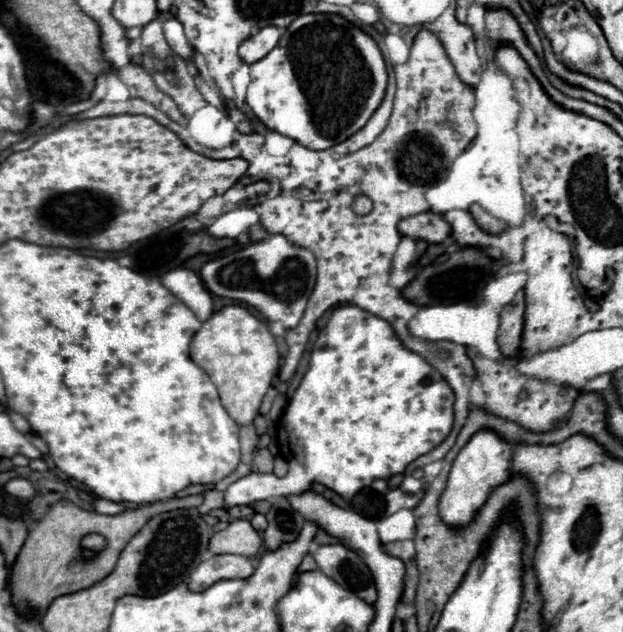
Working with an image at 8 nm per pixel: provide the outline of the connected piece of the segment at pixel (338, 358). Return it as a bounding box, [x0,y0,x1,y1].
[224,305,454,511]

